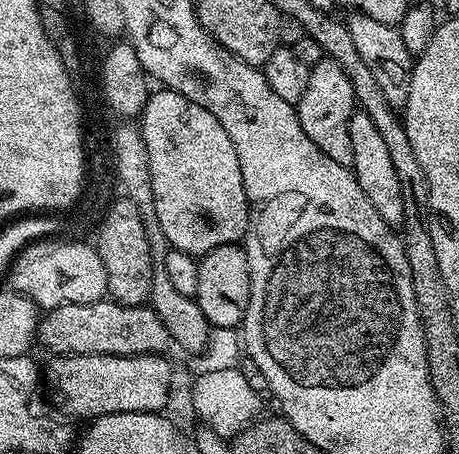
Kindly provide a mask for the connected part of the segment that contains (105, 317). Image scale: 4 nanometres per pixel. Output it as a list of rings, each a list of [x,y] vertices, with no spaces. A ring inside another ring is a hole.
[[[106,298],[92,304],[62,304],[44,311],[37,324],[37,340],[55,356],[105,354],[106,356],[145,356],[163,354],[172,347],[169,330],[149,306],[125,306]]]

